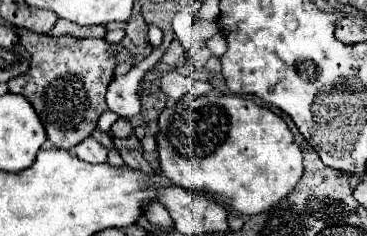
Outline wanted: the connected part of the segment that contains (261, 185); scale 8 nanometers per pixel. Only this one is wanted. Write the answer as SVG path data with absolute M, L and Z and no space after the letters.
M212 90L208 96L184 96L166 106L160 114L158 126L160 176L168 178L172 184L188 188L190 192L218 194L222 204L232 206L242 214L258 214L274 206L302 178L302 150L294 142L286 122L272 110L262 108L248 98L224 94L220 90Z

